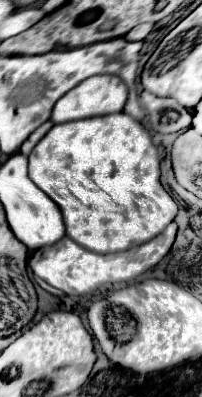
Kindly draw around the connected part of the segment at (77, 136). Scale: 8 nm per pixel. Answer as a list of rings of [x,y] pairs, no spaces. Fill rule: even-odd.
[[[114,113],[114,115],[102,115],[102,117],[90,117],[90,119],[78,119],[78,121],[68,121],[68,123],[60,123],[54,125],[42,139],[40,143],[32,149],[32,153],[28,155],[30,159],[30,179],[60,207],[62,215],[64,215],[64,225],[66,225],[66,235],[76,241],[78,245],[96,251],[96,253],[116,253],[116,251],[126,251],[134,245],[142,245],[146,241],[150,241],[152,237],[156,237],[158,233],[162,233],[162,229],[176,217],[178,205],[172,199],[172,195],[162,187],[160,183],[160,155],[156,145],[150,139],[150,133],[144,129],[144,125],[136,119],[132,119],[126,113]]]

